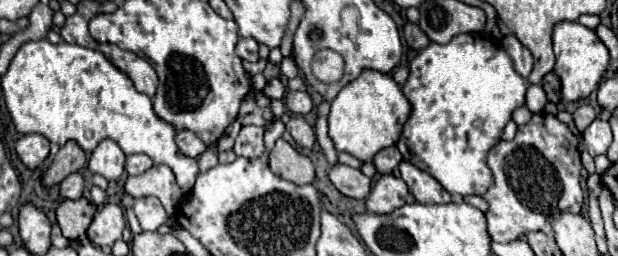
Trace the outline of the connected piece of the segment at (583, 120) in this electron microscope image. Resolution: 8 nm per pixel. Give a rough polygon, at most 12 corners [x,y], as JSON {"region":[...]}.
{"region":[[589,104],[573,112],[577,128],[583,132],[595,118]]}

